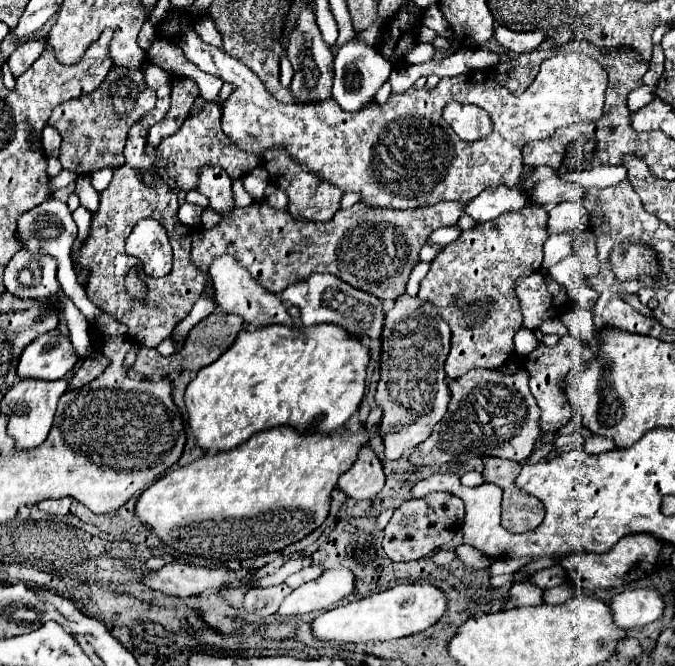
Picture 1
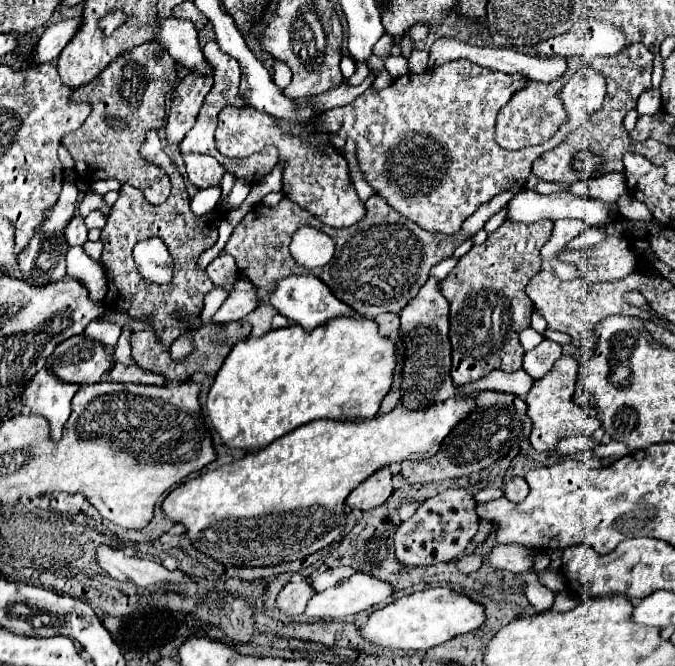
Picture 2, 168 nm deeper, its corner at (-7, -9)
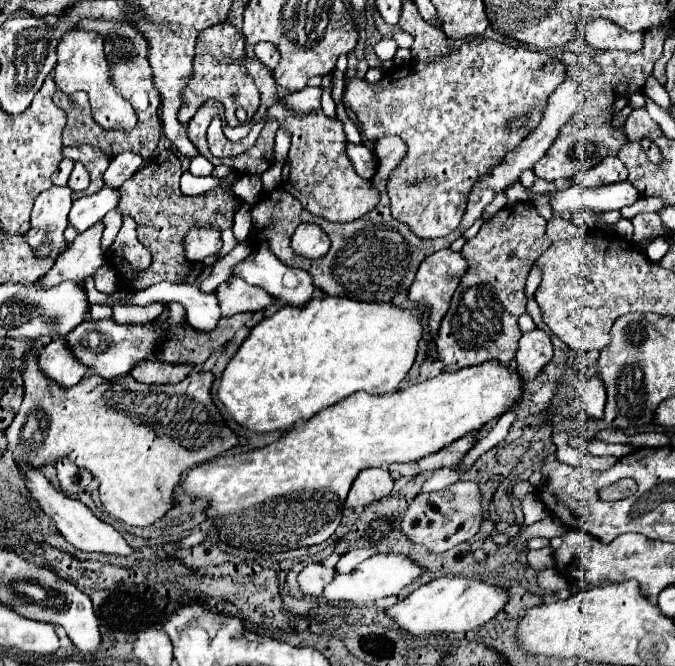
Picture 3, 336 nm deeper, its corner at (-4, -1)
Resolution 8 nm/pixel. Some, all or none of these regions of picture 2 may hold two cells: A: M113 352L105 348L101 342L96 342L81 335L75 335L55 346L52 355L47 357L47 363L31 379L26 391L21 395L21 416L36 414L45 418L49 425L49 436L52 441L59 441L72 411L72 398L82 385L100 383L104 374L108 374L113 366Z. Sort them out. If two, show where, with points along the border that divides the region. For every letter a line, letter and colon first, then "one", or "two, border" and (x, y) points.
A: two, border (44, 368), (47, 368), (61, 380), (77, 383), (80, 386)

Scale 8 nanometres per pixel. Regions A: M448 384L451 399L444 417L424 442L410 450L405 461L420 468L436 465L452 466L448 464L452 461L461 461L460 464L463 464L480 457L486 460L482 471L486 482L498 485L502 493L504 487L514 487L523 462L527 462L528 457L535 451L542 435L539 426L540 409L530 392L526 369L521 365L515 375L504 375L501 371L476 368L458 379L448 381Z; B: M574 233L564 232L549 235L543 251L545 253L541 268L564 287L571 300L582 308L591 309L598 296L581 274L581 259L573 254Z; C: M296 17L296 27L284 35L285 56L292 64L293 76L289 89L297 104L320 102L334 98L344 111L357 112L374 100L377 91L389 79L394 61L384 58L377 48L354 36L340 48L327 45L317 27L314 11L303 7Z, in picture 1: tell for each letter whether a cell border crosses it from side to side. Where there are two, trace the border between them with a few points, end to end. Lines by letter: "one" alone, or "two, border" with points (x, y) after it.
A: two, border (485, 459), (488, 456), (498, 456), (522, 462)
B: two, border (572, 254), (568, 254), (555, 261), (547, 270)
C: two, border (336, 49), (333, 57), (330, 91), (332, 96)

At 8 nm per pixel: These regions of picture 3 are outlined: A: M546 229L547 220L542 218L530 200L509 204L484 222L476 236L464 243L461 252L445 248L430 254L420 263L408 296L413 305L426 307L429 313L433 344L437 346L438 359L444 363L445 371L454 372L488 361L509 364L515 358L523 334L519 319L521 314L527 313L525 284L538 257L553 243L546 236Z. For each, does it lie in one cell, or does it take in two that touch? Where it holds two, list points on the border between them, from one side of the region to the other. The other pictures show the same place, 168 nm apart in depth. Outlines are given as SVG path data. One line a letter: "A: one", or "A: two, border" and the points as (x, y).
A: two, border (461, 252), (468, 266), (453, 292), (449, 307), (440, 320), (439, 327), (434, 336)

